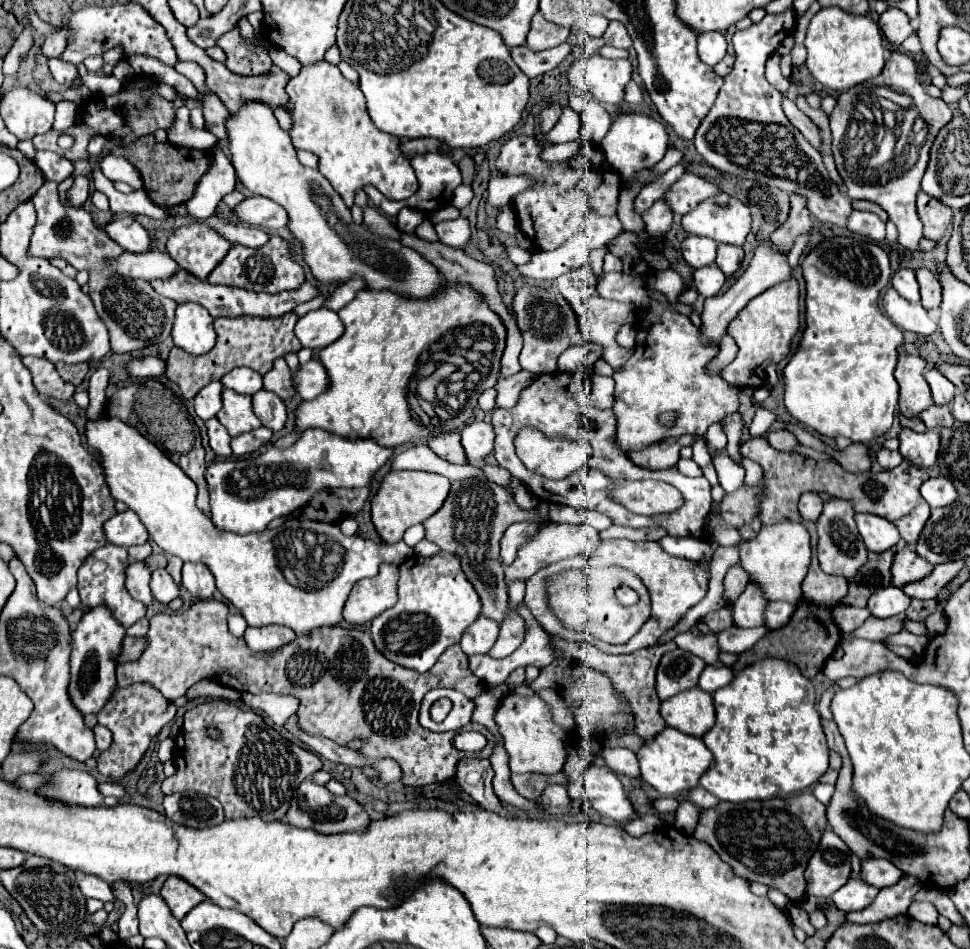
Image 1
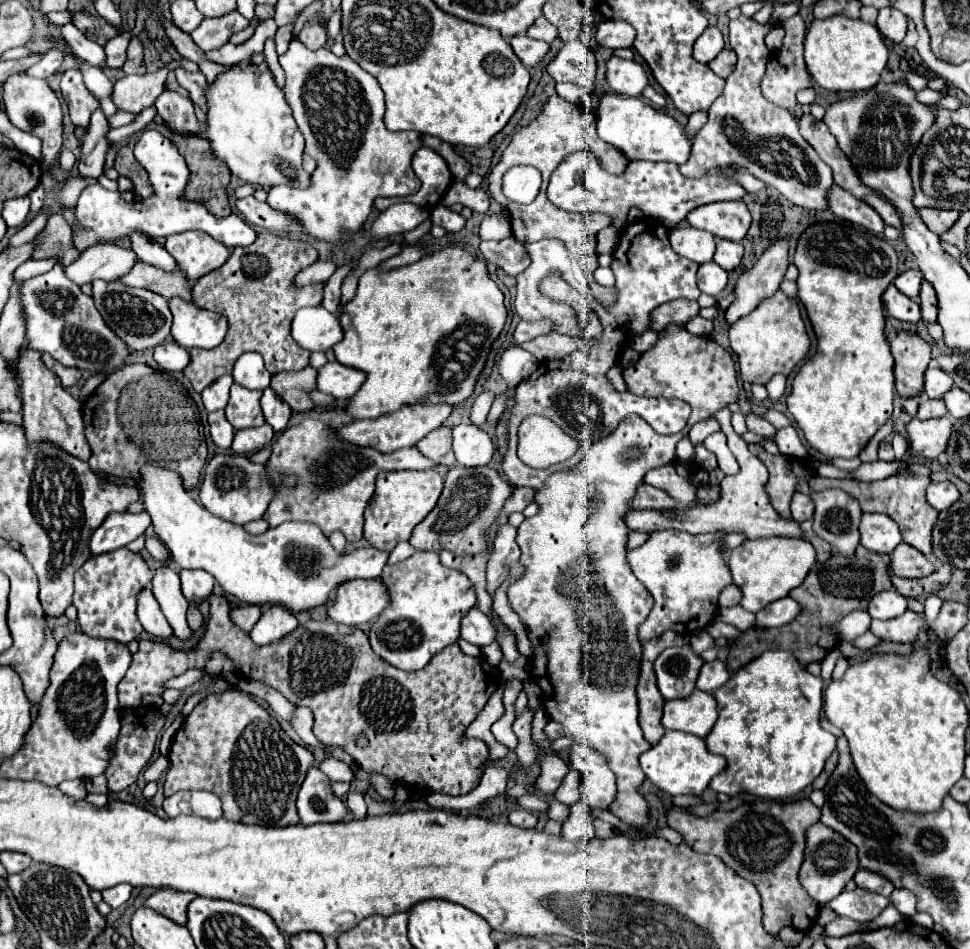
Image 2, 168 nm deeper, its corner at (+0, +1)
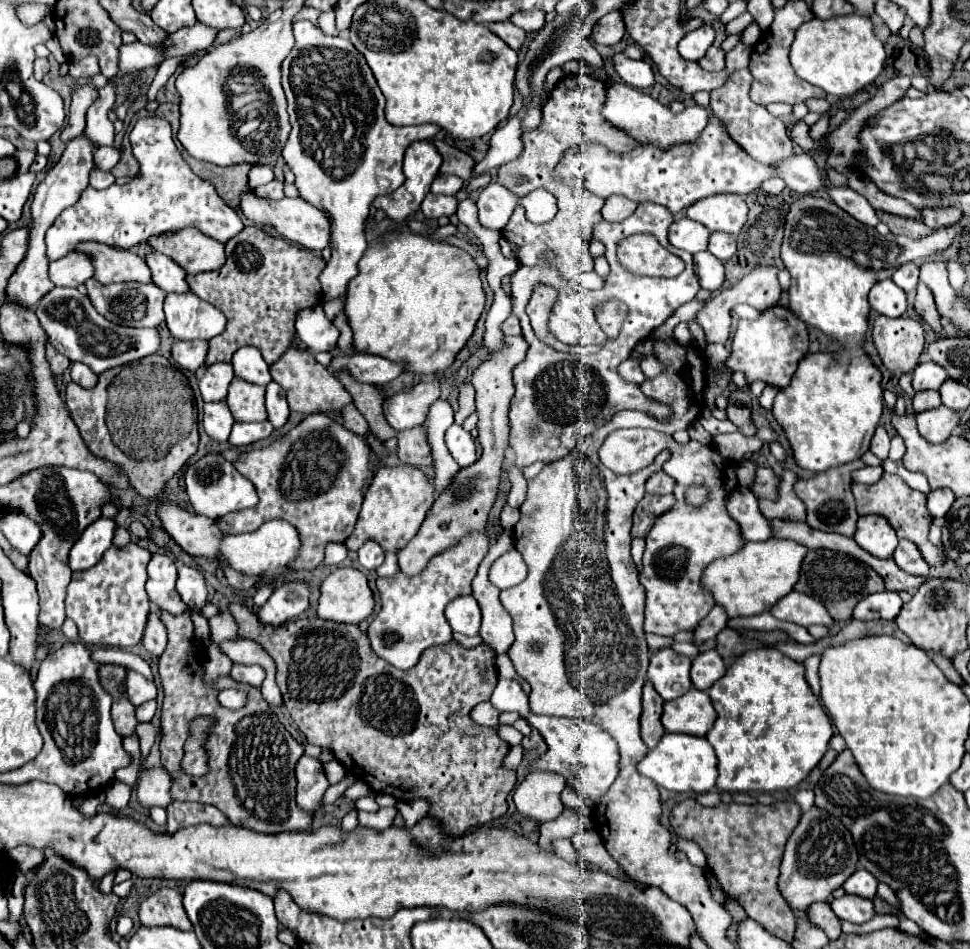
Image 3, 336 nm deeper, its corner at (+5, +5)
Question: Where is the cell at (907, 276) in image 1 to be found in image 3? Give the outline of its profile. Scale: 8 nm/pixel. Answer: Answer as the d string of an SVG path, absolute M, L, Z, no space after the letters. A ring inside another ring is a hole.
M904 263L904 265L898 267L898 271L892 275L892 281L894 281L900 289L904 289L906 293L910 293L910 291L914 291L916 285L918 285L918 273L920 273L920 269L918 269L916 263Z

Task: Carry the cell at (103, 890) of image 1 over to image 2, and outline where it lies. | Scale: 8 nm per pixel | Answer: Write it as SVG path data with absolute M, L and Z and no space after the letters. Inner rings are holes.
M115 885L115 887L111 887L111 889L103 889L101 895L103 895L103 901L105 901L111 909L117 909L117 907L121 907L121 905L129 899L131 889L133 889L131 885Z

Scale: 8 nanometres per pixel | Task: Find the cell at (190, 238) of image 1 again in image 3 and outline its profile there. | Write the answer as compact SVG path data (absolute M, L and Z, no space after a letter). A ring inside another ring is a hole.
M192 227L184 231L156 235L146 243L152 247L152 251L176 261L186 273L212 271L226 261L224 245L216 243L216 239L208 235L200 235L200 231Z

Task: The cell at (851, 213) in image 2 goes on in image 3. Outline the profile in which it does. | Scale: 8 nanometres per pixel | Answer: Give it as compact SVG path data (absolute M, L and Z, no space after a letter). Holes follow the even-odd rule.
M710 115L708 125L700 131L699 137L693 143L676 143L668 149L658 149L652 143L648 143L624 155L616 155L602 145L580 145L566 151L556 171L560 179L564 179L564 183L568 185L578 185L578 175L580 175L584 187L588 187L592 193L604 199L618 193L636 203L644 203L644 201L660 203L668 207L672 213L678 213L684 207L692 205L694 201L704 199L708 195L716 195L716 193L748 195L760 189L762 181L770 177L780 177L786 181L786 185L792 191L800 195L814 193L824 187L826 195L838 207L848 211L854 219L858 219L860 223L866 223L868 227L878 225L874 207L850 187L830 187L810 155L806 153L790 155L788 159L782 159L774 165L758 163L730 137L730 133L726 131L726 125L714 115Z

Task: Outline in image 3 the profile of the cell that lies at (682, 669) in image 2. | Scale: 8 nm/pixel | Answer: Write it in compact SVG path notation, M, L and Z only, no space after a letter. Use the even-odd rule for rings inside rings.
M660 649L650 657L648 679L664 701L678 699L690 687L690 657L678 655L672 649Z

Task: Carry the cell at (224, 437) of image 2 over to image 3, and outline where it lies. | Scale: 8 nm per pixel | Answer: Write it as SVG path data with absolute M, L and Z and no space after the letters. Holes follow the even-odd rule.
M224 401L204 403L204 429L214 441L218 443L228 441L232 425L234 425L234 417Z

